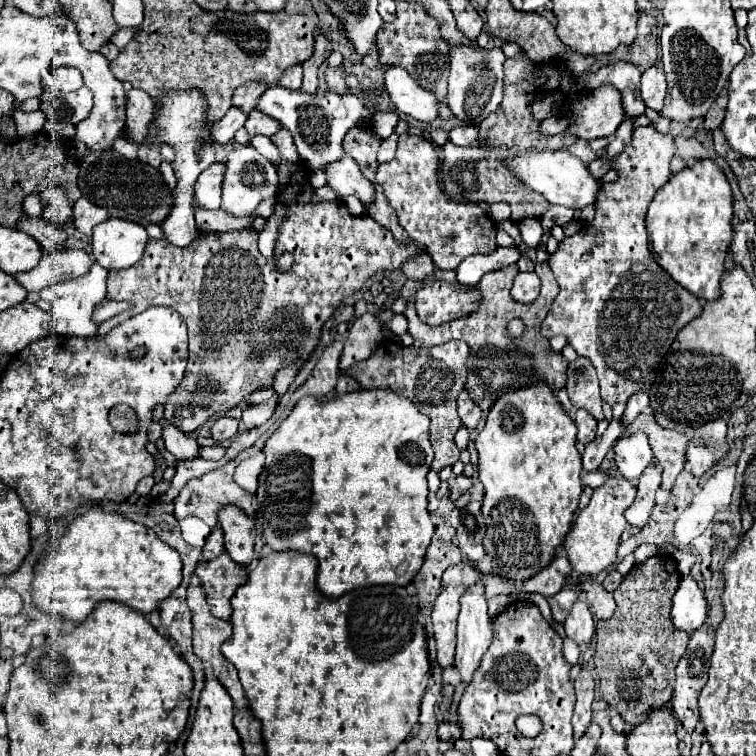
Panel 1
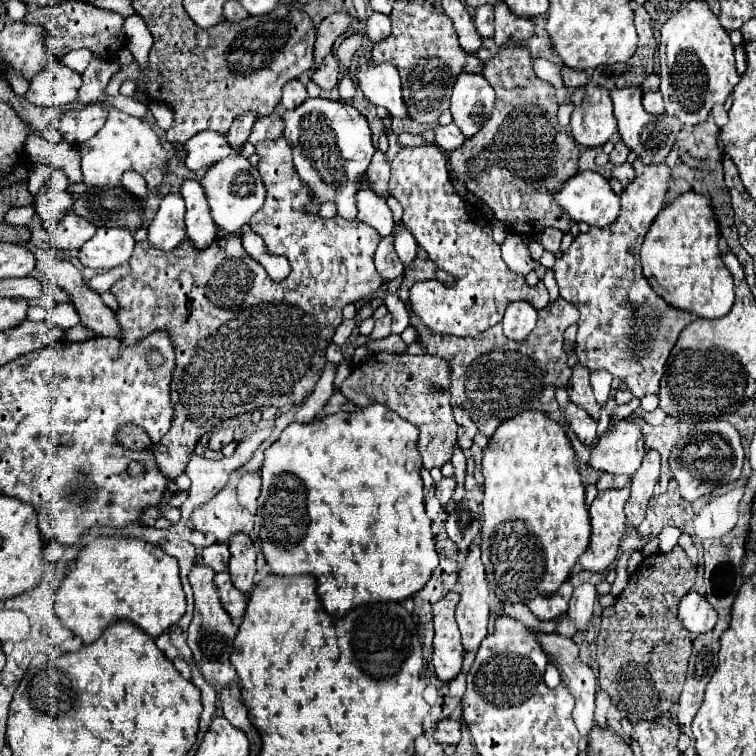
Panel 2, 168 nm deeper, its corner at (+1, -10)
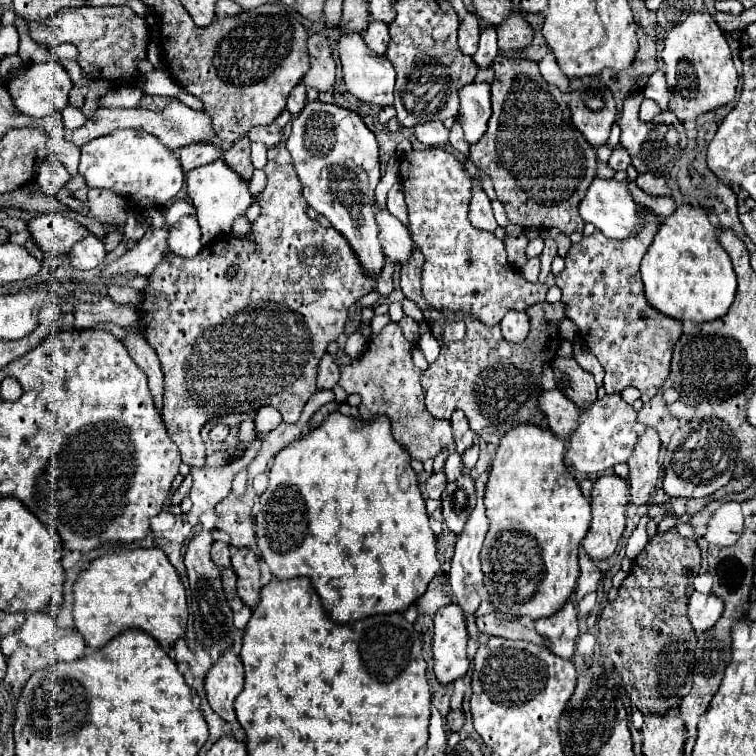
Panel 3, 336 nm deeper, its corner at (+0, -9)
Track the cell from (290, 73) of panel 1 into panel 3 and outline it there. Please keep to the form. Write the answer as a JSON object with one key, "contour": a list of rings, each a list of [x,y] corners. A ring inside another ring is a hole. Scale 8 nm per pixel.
{"contour":[[[297,83],[295,87],[293,87],[293,91],[289,93],[289,97],[287,97],[287,111],[291,113],[291,115],[297,115],[303,107],[305,107],[305,103],[307,103],[307,95],[305,95],[305,85],[303,83]]]}

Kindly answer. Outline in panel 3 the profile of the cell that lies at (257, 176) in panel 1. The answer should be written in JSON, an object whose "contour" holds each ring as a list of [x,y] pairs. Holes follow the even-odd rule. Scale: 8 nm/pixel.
{"contour":[[[223,159],[189,171],[187,185],[189,185],[189,197],[197,209],[203,243],[209,243],[211,239],[215,239],[219,235],[227,235],[231,231],[233,221],[239,219],[253,203],[253,195],[249,191],[249,181],[245,181],[237,171],[233,171]]]}

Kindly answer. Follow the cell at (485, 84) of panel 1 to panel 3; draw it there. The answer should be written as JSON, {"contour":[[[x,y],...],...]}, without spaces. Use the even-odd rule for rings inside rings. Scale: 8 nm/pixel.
{"contour":[[[469,83],[459,89],[459,115],[457,121],[463,127],[465,141],[479,141],[487,129],[491,117],[491,85],[489,83]]]}

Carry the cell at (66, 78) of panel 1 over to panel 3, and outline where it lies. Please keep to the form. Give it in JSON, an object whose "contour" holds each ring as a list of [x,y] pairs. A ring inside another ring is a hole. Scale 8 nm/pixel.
{"contour":[[[49,59],[45,63],[27,65],[23,75],[19,75],[15,81],[7,83],[7,91],[11,93],[11,99],[17,107],[17,111],[21,111],[29,117],[37,117],[37,119],[63,111],[65,105],[69,103],[69,91],[71,89],[73,89],[73,83],[69,79],[67,69],[55,59]]]}

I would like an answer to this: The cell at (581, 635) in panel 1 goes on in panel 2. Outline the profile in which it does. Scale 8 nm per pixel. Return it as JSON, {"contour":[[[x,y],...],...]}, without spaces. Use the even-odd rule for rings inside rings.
{"contour":[[[580,584],[574,588],[570,608],[568,608],[568,618],[576,622],[578,632],[584,632],[590,618],[592,618],[592,608],[596,602],[596,588],[592,584]]]}

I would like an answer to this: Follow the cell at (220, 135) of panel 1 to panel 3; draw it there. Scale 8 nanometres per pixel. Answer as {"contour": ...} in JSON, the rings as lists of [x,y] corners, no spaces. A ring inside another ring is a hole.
{"contour":[[[191,143],[187,147],[179,149],[179,161],[183,171],[191,171],[195,167],[201,167],[205,163],[217,161],[221,157],[221,147],[215,143]]]}

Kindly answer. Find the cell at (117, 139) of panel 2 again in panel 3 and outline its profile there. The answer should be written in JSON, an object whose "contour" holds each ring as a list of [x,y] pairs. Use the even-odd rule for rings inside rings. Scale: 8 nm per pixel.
{"contour":[[[117,129],[105,137],[97,137],[81,147],[81,161],[79,161],[79,173],[85,175],[87,183],[91,187],[101,189],[113,189],[117,195],[127,197],[131,205],[165,205],[169,199],[175,199],[183,185],[183,169],[179,165],[179,159],[173,151],[169,151],[155,135],[143,131],[143,129]]]}

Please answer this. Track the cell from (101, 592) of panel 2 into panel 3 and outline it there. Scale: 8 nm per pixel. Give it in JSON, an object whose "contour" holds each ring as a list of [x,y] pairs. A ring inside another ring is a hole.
{"contour":[[[157,547],[107,551],[93,559],[89,567],[79,573],[73,585],[73,597],[75,629],[91,649],[99,649],[129,627],[137,627],[155,637],[167,651],[187,629],[185,587],[165,553]]]}

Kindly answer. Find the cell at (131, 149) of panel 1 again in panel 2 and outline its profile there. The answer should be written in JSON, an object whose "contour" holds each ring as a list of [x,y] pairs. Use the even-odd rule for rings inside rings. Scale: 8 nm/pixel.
{"contour":[[[134,172],[124,174],[124,176],[122,176],[122,186],[124,186],[124,190],[126,190],[132,198],[142,200],[142,202],[148,200],[148,188],[146,188],[146,182],[140,180],[138,174],[134,174]]]}

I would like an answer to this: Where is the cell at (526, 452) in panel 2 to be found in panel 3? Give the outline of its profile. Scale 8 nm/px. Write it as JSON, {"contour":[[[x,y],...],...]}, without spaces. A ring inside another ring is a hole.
{"contour":[[[523,423],[513,427],[497,447],[489,481],[485,487],[485,507],[489,517],[489,531],[481,551],[481,565],[485,573],[485,589],[491,595],[495,609],[513,617],[547,617],[569,601],[577,577],[577,555],[581,541],[591,525],[591,505],[583,497],[575,477],[565,465],[565,443],[547,427]]]}

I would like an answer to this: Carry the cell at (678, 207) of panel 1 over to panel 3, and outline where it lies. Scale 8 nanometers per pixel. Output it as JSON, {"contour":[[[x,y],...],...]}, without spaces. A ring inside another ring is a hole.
{"contour":[[[679,205],[677,211],[663,219],[659,231],[641,261],[641,279],[647,301],[661,313],[679,321],[691,319],[705,323],[727,313],[735,299],[735,273],[731,259],[717,239],[709,221],[709,211],[693,205]]]}

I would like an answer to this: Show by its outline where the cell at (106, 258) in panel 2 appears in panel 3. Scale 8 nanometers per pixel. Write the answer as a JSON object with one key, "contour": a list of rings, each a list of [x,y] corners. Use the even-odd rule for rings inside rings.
{"contour":[[[95,235],[81,239],[69,251],[69,259],[75,269],[97,269],[105,263],[105,255],[107,255],[105,243]]]}

